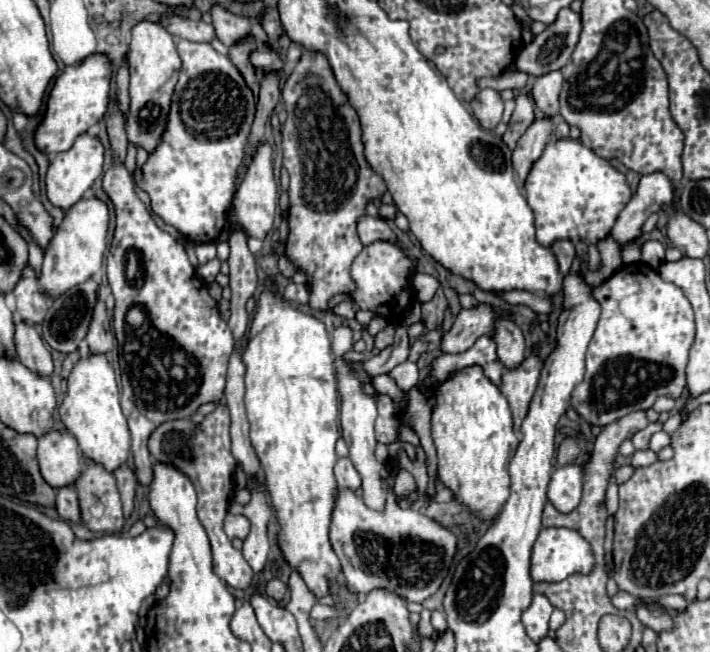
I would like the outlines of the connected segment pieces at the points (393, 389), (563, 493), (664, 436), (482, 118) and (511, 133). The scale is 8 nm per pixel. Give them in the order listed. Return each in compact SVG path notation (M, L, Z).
M388 373L374 377L374 379L372 379L372 385L376 387L376 391L378 391L378 393L386 393L386 395L390 395L390 397L398 399L398 401L402 401L402 399L404 399L404 393L400 391L400 387L396 385L396 381L394 381Z
M564 465L552 473L548 487L548 499L560 513L572 513L580 505L582 497L582 473L578 465Z
M658 431L658 433L654 433L652 437L650 437L650 449L654 451L654 453L658 453L662 447L666 447L666 445L670 445L670 435L668 433L664 433L664 431Z
M480 89L478 95L472 99L472 111L484 129L494 131L496 125L502 121L504 113L504 101L500 97L500 91Z
M522 93L516 97L516 109L508 123L508 131L504 133L504 143L510 149L514 149L518 137L526 131L526 127L532 123L532 119L534 119L534 101L530 99L530 95Z

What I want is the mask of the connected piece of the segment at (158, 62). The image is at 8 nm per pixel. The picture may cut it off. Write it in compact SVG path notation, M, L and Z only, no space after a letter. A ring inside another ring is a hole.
M140 21L134 25L130 51L128 51L130 107L124 113L124 125L130 145L146 149L146 153L154 153L156 145L160 145L168 123L168 109L172 103L172 93L176 87L180 65L182 61L176 51L174 37L162 25L152 21Z

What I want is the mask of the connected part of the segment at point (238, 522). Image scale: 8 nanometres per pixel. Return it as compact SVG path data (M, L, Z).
M226 515L224 531L226 531L226 535L230 539L234 539L234 537L244 539L250 533L250 521L246 517L242 517L242 515Z

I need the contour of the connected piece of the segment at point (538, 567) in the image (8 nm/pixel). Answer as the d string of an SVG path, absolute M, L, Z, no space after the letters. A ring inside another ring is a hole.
M550 527L550 529L542 529L534 543L530 575L532 575L534 583L554 583L554 581L566 579L568 575L572 575L576 571L588 573L592 569L592 565L594 565L594 557L590 553L590 545L586 543L586 539L582 539L572 529Z

